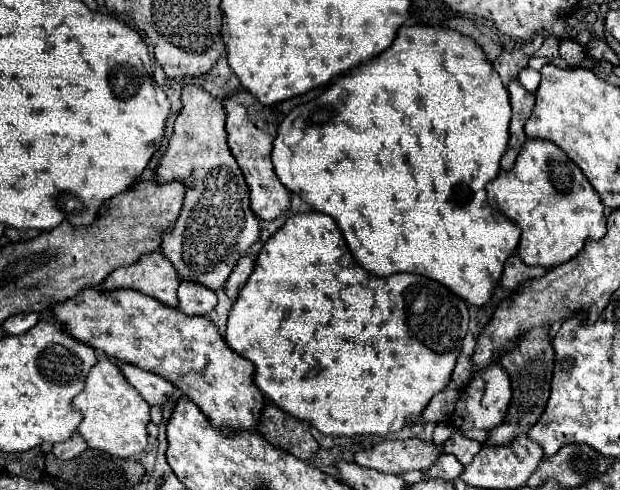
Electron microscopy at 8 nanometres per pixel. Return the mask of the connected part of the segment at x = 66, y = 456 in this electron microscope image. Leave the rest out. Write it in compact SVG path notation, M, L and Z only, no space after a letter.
M75 432L69 440L53 446L53 454L61 460L71 460L71 458L79 456L83 450L87 450L87 442L83 440L83 436L79 432Z

